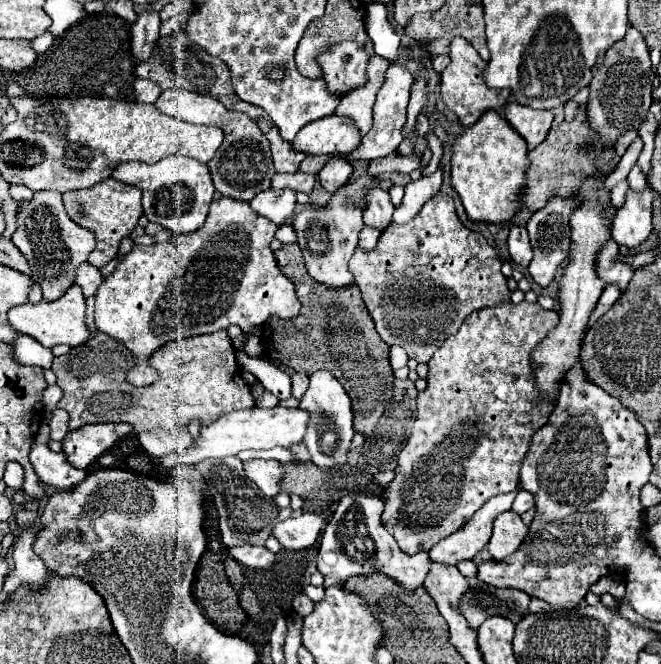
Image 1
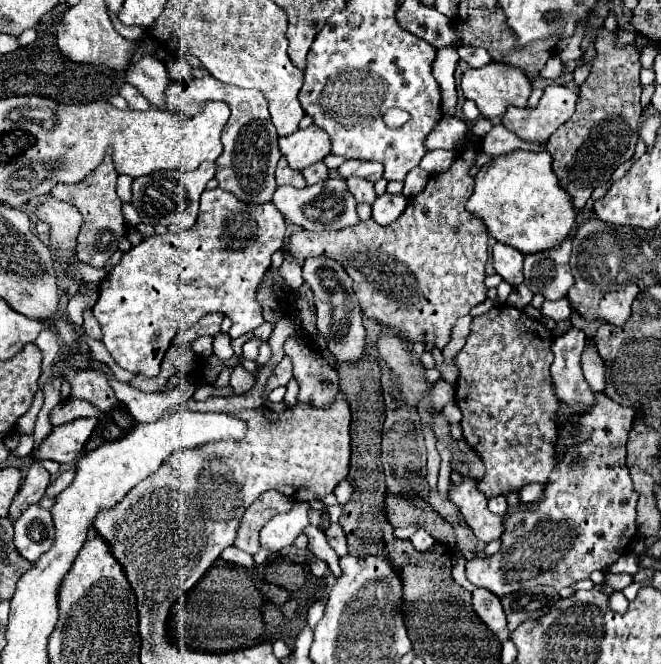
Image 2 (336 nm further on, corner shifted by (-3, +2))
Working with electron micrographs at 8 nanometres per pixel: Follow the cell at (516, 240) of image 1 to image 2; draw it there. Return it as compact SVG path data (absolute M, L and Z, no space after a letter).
M494 244L492 248L492 256L494 256L494 268L496 272L510 282L512 286L522 284L524 274L522 274L522 262L524 262L524 254L512 246L506 244Z

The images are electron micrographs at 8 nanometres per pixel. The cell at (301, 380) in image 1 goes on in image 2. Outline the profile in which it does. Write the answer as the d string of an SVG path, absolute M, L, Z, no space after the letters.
M284 358L276 368L274 374L268 380L268 388L276 388L276 386L286 386L292 378L292 362L290 358Z

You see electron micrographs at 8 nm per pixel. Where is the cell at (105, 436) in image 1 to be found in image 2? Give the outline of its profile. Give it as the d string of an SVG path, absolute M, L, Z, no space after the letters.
M78 418L68 424L56 426L54 432L36 450L34 460L50 458L60 464L70 464L80 456L96 424L98 424L98 418Z

